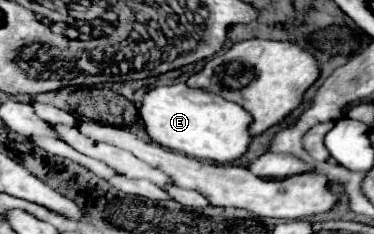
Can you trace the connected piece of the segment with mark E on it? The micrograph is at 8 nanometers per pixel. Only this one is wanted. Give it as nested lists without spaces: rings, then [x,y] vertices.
[[[185,83],[149,89],[143,95],[139,117],[147,135],[155,143],[195,159],[231,163],[237,157],[245,155],[251,141],[251,115],[243,107],[223,99],[221,95],[187,87]]]

